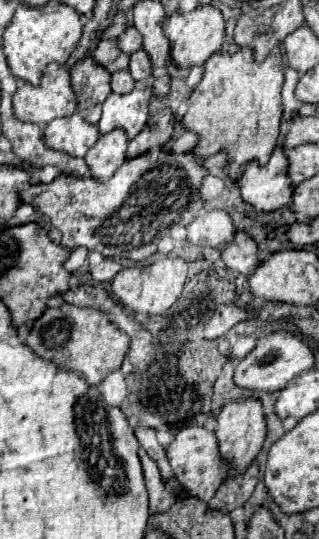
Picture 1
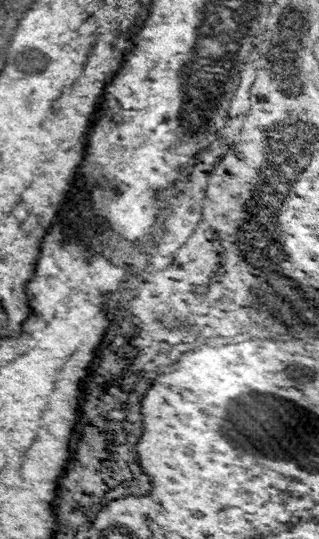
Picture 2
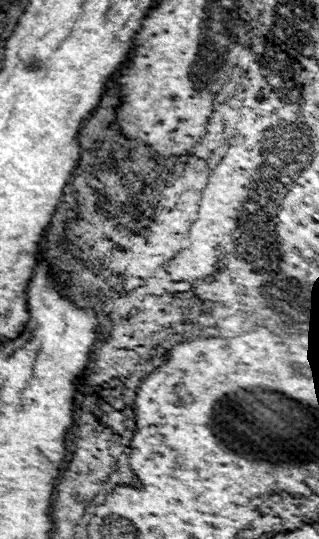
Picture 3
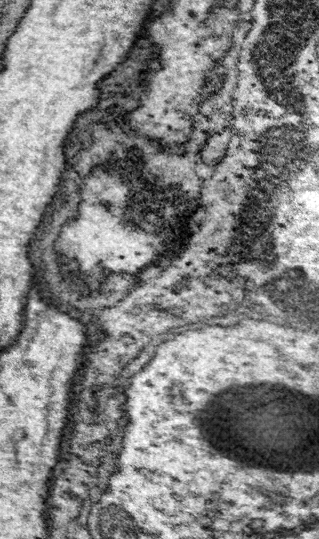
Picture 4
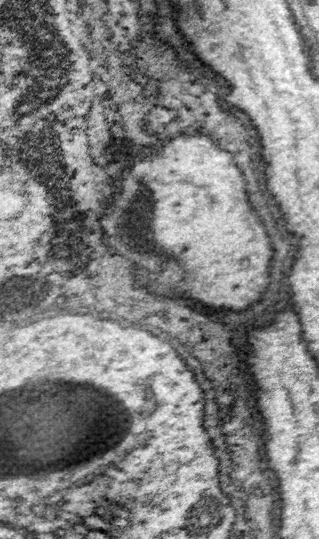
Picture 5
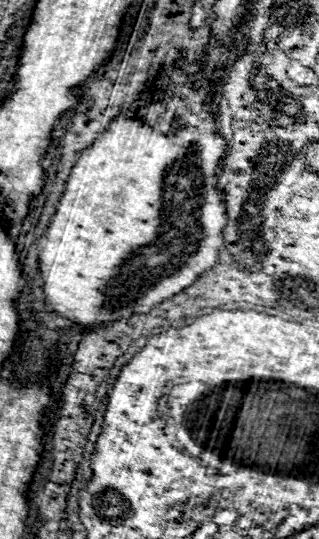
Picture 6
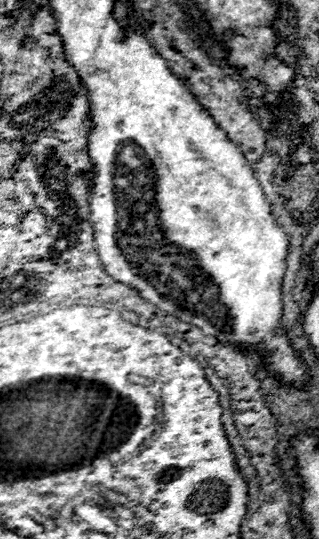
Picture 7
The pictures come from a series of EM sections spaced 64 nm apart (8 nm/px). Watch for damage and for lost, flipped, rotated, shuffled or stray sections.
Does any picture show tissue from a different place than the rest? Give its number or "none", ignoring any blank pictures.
1

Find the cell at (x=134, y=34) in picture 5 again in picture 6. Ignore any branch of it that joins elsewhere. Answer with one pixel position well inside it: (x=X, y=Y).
(x=198, y=13)

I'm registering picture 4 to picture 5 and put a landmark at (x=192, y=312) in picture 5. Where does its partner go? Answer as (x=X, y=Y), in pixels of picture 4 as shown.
(x=126, y=312)

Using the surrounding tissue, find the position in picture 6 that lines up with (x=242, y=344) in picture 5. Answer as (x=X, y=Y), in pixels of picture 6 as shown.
(x=76, y=344)

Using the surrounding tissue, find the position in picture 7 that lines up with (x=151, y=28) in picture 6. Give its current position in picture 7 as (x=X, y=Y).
(x=167, y=28)

